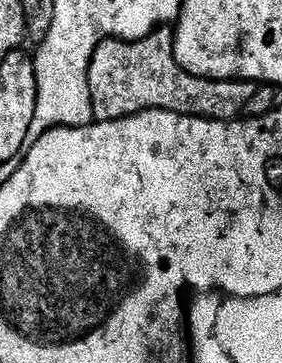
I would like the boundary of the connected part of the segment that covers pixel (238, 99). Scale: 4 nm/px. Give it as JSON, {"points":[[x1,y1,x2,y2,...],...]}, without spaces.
{"points":[[157,28,133,42,107,38,98,44,88,69,93,119,113,122,144,110,169,110,195,118,213,118,215,122,226,122,243,115,247,102,254,97,257,83,194,76,178,64,172,50,173,41,171,29]]}

